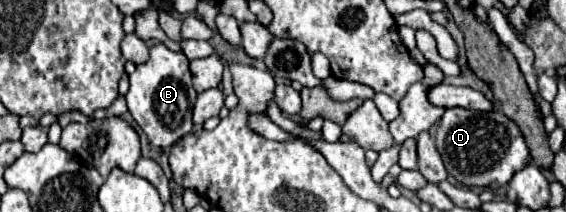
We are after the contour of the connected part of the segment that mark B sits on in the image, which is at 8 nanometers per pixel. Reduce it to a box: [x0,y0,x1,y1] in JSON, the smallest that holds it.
[127,44,197,148]

